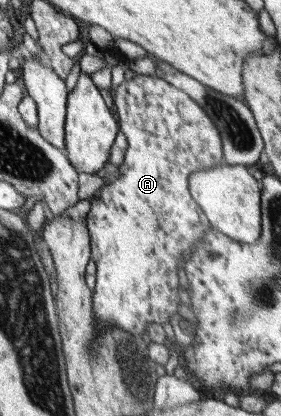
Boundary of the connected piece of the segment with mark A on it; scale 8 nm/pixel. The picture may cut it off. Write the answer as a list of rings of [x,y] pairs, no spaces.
[[[137,75],[133,77],[133,79],[129,79],[129,81],[124,80],[120,84],[121,85],[112,90],[113,101],[115,102],[117,119],[119,119],[118,129],[120,129],[121,133],[127,138],[128,147],[124,161],[119,166],[117,180],[114,181],[113,185],[105,183],[105,185],[99,189],[98,197],[90,198],[91,209],[89,210],[89,214],[87,214],[87,229],[90,233],[91,242],[91,259],[96,263],[96,284],[92,293],[92,304],[94,316],[96,321],[98,321],[98,327],[100,327],[100,329],[116,326],[120,327],[120,329],[125,329],[132,335],[140,336],[147,332],[147,325],[149,325],[149,323],[165,325],[165,323],[169,323],[169,319],[171,319],[172,315],[178,313],[179,303],[181,303],[181,297],[179,296],[179,267],[184,265],[186,259],[189,258],[187,253],[191,253],[191,249],[193,249],[196,241],[202,241],[204,233],[212,227],[205,213],[203,213],[203,210],[191,195],[189,189],[190,175],[196,171],[209,169],[225,162],[223,159],[223,143],[221,143],[220,131],[215,128],[213,121],[209,119],[209,115],[207,115],[208,110],[198,103],[195,103],[187,93],[170,85],[157,75]]]

